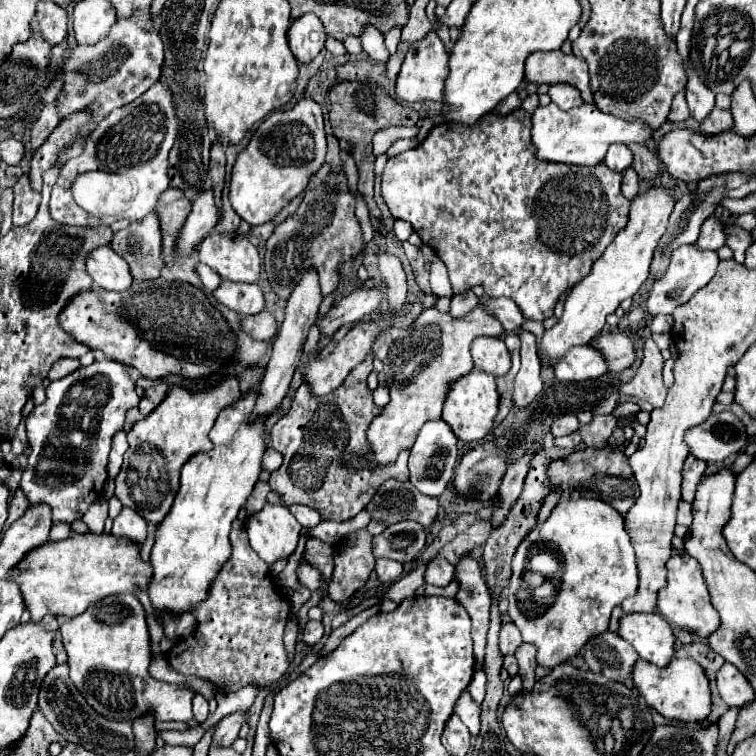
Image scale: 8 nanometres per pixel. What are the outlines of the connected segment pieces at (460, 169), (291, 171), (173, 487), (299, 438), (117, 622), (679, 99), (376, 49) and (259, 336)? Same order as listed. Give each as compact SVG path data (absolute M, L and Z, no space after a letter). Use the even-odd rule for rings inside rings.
M515 110L507 116L499 116L493 112L485 114L471 126L457 124L457 122L441 122L441 124L433 126L429 136L417 148L401 152L387 160L385 170L383 170L381 192L383 192L383 198L385 198L391 214L399 220L411 222L415 232L421 236L421 240L427 246L431 246L437 252L437 256L445 262L445 266L449 270L453 294L463 294L471 286L483 286L487 296L495 296L495 298L505 296L505 298L511 298L517 306L521 306L519 310L525 316L525 320L541 320L543 322L553 316L553 308L555 308L559 296L563 292L567 292L573 284L577 284L581 278L585 278L585 274L591 270L591 264L613 242L617 230L621 230L621 226L625 226L627 216L629 216L629 200L623 198L623 194L621 194L623 174L609 170L605 164L581 168L581 166L561 166L561 164L553 164L553 162L537 162L537 158L533 158L533 144L529 142L529 118L531 118L531 114L527 114L523 110Z
M301 98L291 110L269 114L233 166L229 188L233 210L251 226L271 222L275 214L307 188L311 176L323 166L325 152L323 112L315 100Z
M235 378L203 392L189 392L181 386L169 388L165 400L145 420L137 422L127 434L129 450L125 454L121 472L115 478L115 496L123 502L123 506L139 512L139 516L143 516L147 522L159 524L175 500L175 494L179 490L179 472L183 464L197 452L211 450L209 430L213 428L219 412L225 406L235 404L239 398L241 392ZM127 466L149 466L149 476L141 480L139 476L133 476Z
M373 354L365 358L357 368L349 372L349 378L333 390L333 394L313 398L305 386L299 386L295 400L291 402L291 408L287 416L283 416L271 430L271 448L283 454L283 464L279 470L275 470L269 478L269 486L273 492L277 492L285 506L291 504L303 504L309 508L319 510L321 520L351 520L355 514L359 514L373 498L373 494L381 488L381 484L389 478L405 482L409 478L407 470L407 456L409 452L401 452L401 460L397 460L393 466L385 466L385 470L369 470L369 444L365 442L365 430L369 428L371 420L381 412L379 406L373 404L371 390L367 388L367 376L373 368Z
M111 594L97 604L91 604L81 616L75 616L59 626L63 636L63 646L67 652L69 664L69 678L83 694L83 698L105 718L109 720L129 720L133 722L149 708L155 710L155 720L191 720L191 700L195 690L187 684L167 684L159 682L149 676L147 668L151 662L151 648L149 648L149 630L145 620L145 610L135 594Z
M681 90L681 92L673 98L669 122L685 122L687 118L689 118L689 110L687 110L687 102L685 102L685 92Z
M365 26L359 38L361 38L361 48L369 58L385 62L385 40L375 26Z
M261 312L255 316L245 316L243 318L243 330L253 338L253 340L271 340L277 332L277 320L269 312Z

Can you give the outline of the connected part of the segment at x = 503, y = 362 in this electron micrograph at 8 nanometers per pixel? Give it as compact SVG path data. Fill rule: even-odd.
M477 338L471 344L471 354L475 360L475 368L485 370L487 374L505 376L511 368L511 356L505 342L499 338Z

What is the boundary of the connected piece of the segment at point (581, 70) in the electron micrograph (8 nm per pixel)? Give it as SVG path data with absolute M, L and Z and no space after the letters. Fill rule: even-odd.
M561 50L529 54L525 62L525 80L533 84L571 84L581 92L585 104L593 104L585 60L573 54L563 54Z

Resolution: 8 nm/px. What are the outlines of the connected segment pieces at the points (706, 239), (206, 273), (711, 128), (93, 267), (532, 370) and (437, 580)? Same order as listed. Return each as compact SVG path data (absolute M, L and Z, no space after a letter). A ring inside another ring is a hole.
M711 216L709 220L703 222L701 226L701 236L697 240L697 248L699 250L719 250L721 246L725 246L725 226L717 216Z
M197 264L197 274L199 274L203 286L205 286L209 292L217 290L217 286L221 284L221 276L217 276L217 274L215 274L213 270L209 270L209 266L205 266L205 264Z
M713 108L709 118L705 122L701 122L701 134L705 134L705 136L717 136L717 134L727 132L731 128L733 128L731 112L721 110L721 108Z
M111 246L93 250L93 254L87 258L87 270L93 278L95 288L123 292L133 282L127 262L119 254L115 254Z
M521 330L521 370L515 376L513 404L517 408L529 406L543 388L541 382L541 360L537 356L537 342L531 332Z
M435 556L429 564L427 564L427 572L425 572L425 582L433 584L433 586L447 586L453 578L455 568L441 556Z

